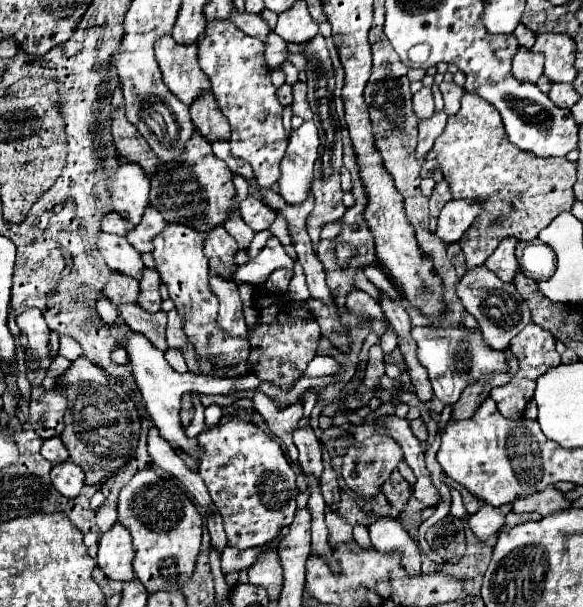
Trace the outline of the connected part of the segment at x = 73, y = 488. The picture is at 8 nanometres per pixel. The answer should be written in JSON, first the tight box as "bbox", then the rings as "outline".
{"bbox":[51,460,85,498],"outline":[[[67,460],[67,462],[61,462],[51,468],[51,482],[53,482],[55,490],[59,490],[63,496],[71,498],[71,496],[79,496],[81,486],[85,482],[85,474],[77,464]]]}

